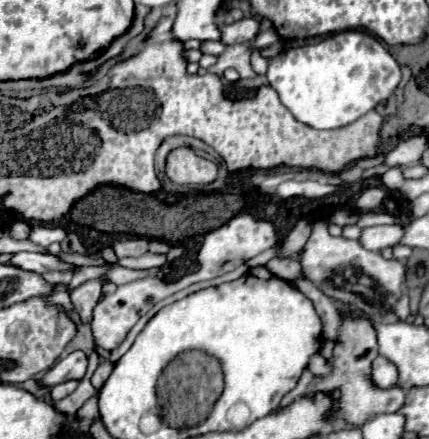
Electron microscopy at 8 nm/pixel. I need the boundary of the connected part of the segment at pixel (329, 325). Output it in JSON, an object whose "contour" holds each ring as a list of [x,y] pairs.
{"contour":[[[294,279],[290,280],[289,283],[312,301],[323,322],[322,338],[335,341],[338,338],[338,331],[340,331],[341,325],[337,303],[332,298],[324,295],[309,281]]]}

